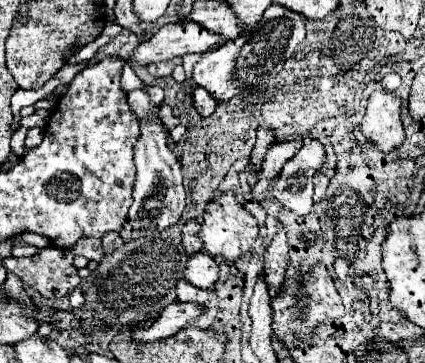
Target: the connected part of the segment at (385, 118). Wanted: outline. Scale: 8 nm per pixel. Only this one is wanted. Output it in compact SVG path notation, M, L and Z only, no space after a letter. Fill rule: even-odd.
M374 91L368 99L366 115L360 123L362 133L380 149L390 151L404 141L400 123L400 97L388 91Z

